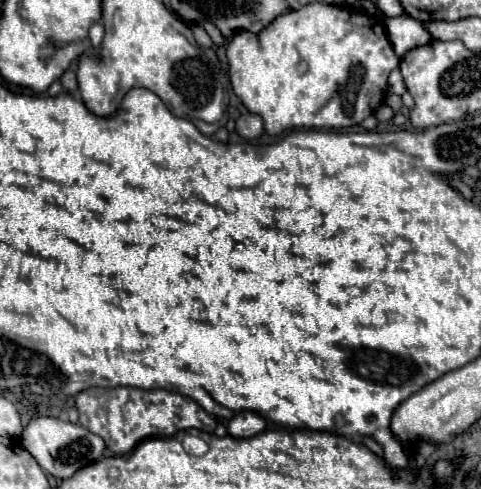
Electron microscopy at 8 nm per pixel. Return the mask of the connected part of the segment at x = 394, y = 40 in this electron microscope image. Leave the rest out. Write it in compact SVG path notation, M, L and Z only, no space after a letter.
M389 17L389 19L385 19L385 29L387 29L389 41L399 57L413 47L425 45L431 41L431 35L413 17Z

